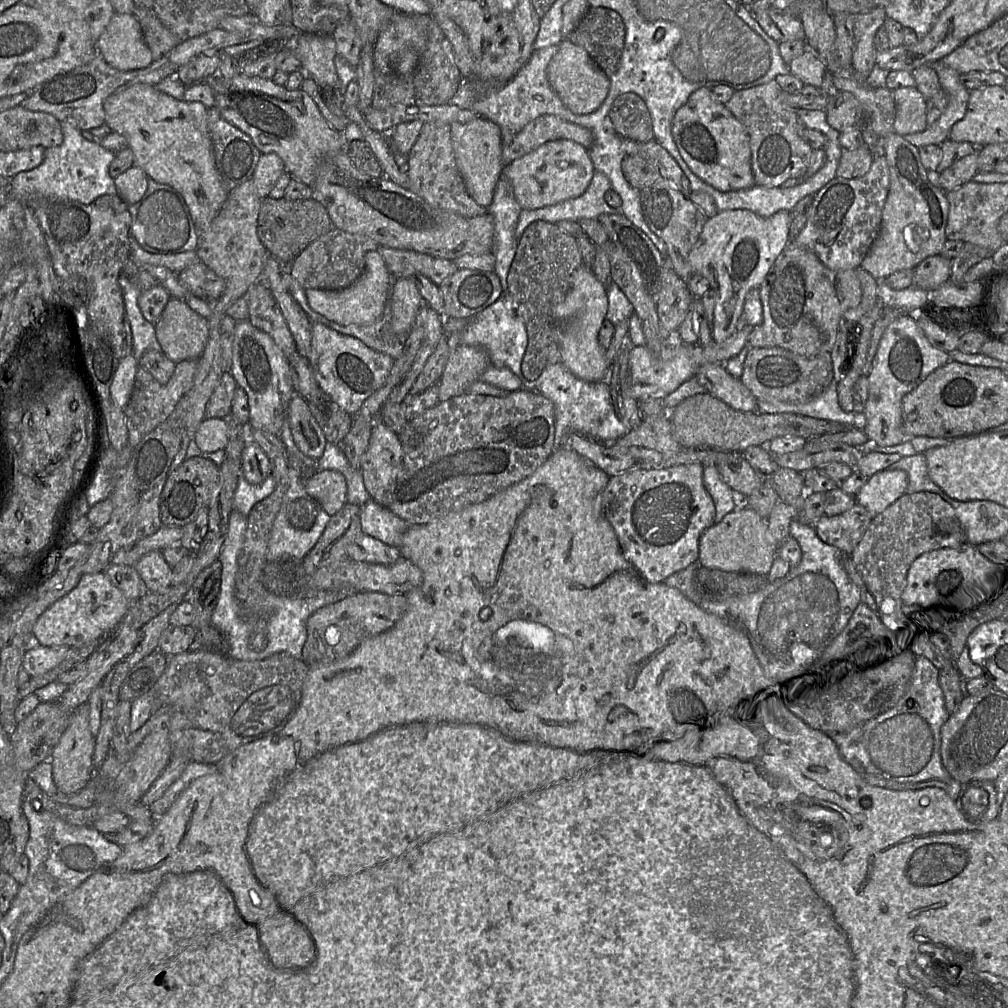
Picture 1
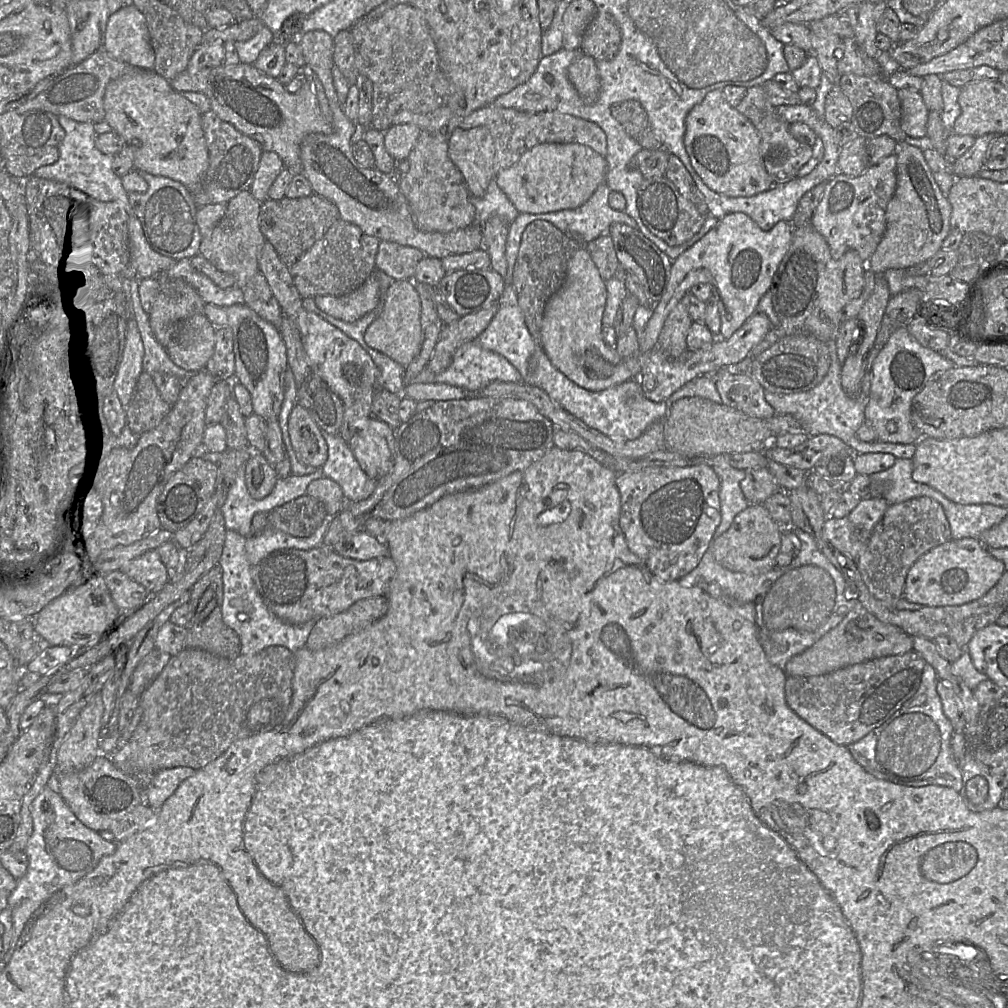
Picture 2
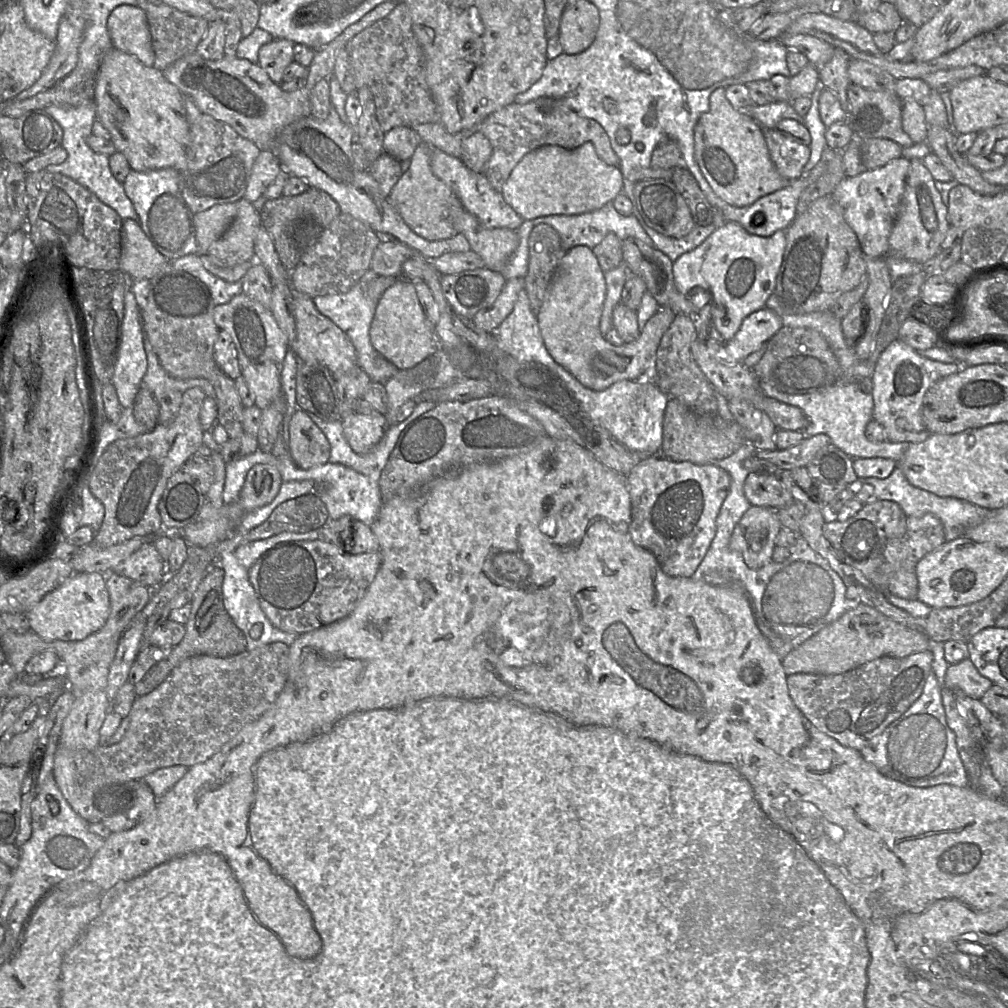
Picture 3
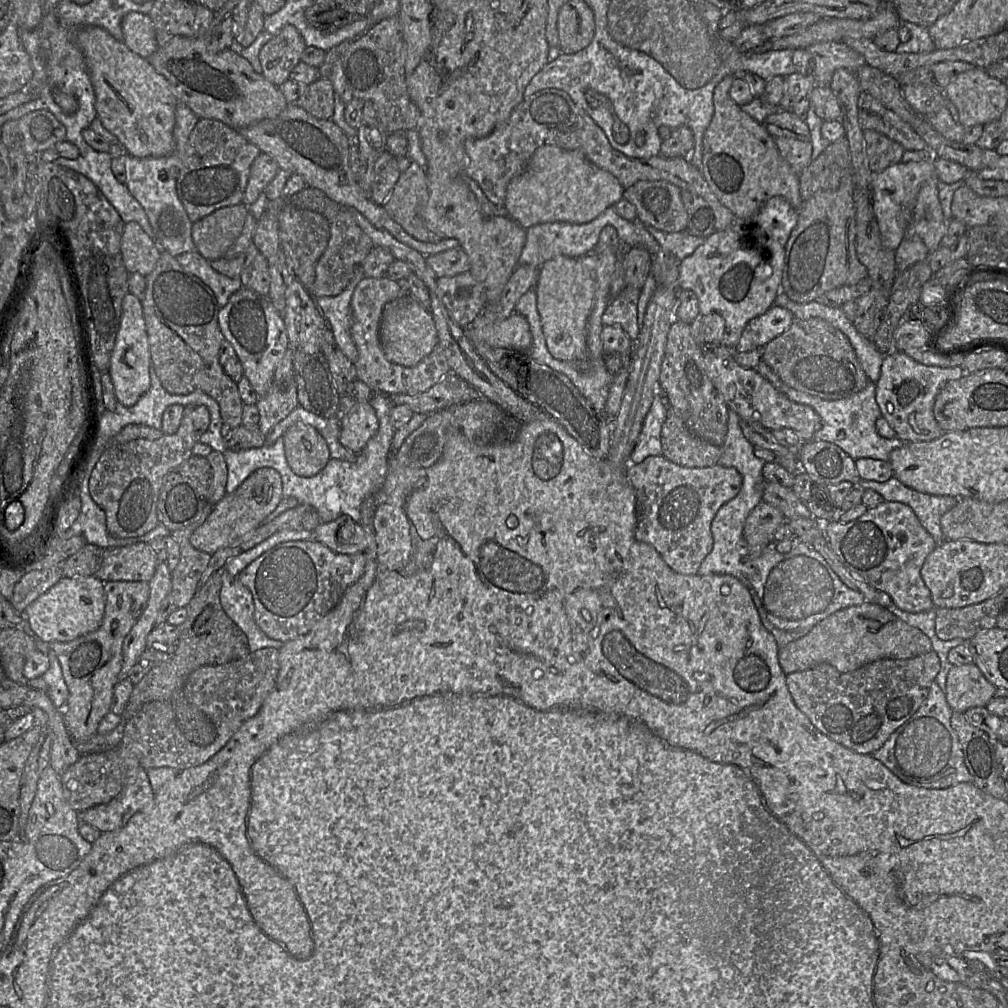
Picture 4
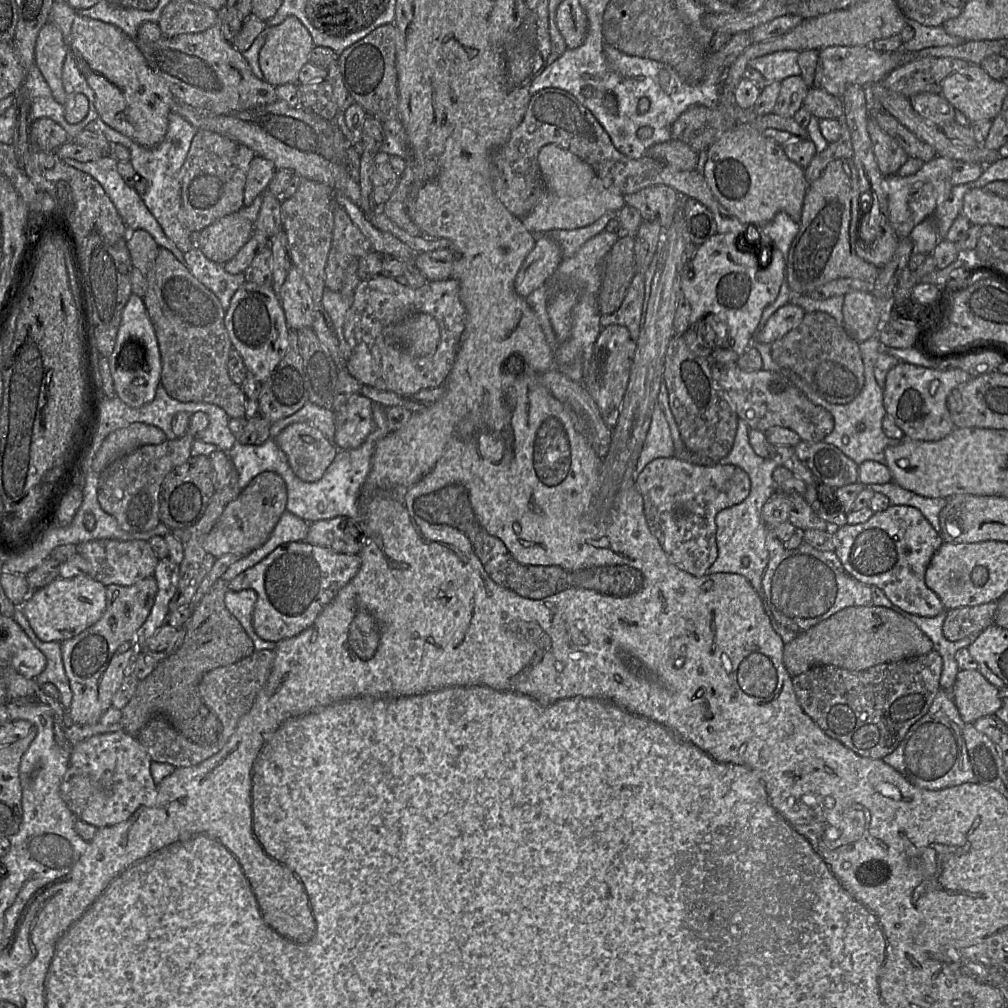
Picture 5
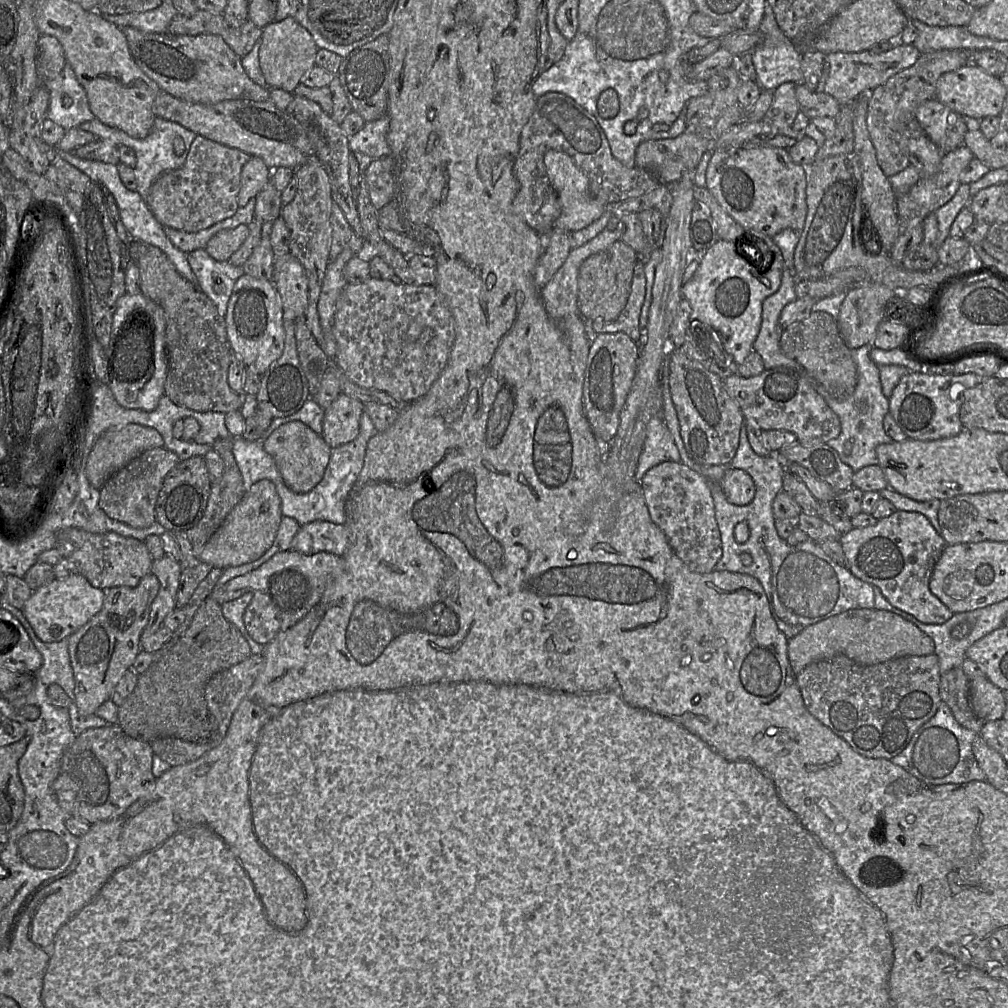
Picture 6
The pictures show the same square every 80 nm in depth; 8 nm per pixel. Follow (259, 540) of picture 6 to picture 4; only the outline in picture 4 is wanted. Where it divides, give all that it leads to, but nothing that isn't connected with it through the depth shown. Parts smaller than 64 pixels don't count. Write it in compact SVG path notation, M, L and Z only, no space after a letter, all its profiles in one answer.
M262 467L254 471L236 491L226 494L216 505L205 522L190 536L191 545L210 555L226 547L240 545L277 508L283 498L282 479L277 470Z

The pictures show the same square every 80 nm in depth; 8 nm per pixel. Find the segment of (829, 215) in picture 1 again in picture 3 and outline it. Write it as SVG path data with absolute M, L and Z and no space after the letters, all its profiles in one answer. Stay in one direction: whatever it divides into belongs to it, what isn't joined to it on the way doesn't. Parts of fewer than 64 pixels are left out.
M895 158L886 165L864 170L857 176L844 177L831 196L843 208L844 219L855 232L862 252L868 257L885 257L889 253L891 234L905 190L910 160Z

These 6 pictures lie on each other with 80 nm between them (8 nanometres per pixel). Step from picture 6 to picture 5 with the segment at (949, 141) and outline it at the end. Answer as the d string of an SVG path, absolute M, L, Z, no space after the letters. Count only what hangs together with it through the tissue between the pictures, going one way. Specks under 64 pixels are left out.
M920 93L909 101L917 114L940 128L955 121L955 108L941 94Z

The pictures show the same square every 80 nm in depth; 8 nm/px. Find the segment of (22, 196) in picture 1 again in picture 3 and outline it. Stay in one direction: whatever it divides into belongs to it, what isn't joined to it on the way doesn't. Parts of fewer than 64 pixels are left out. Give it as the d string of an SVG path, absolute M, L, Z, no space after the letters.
M95 101L87 102L77 107L51 105L44 110L62 127L63 139L60 146L68 153L63 163L49 165L45 169L51 173L68 176L83 185L103 203L113 208L123 220L133 219L139 221L139 216L132 201L125 193L123 184L113 176L110 170L110 156L94 152L87 144L86 140L92 134L92 126L97 119Z

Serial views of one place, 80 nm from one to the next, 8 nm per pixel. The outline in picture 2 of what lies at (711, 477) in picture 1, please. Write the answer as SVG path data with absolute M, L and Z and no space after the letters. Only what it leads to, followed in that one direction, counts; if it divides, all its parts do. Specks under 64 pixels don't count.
M714 466L715 473L720 481L719 503L721 521L714 539L725 533L731 526L734 518L750 504L744 497L740 483L746 476L745 470L731 466Z

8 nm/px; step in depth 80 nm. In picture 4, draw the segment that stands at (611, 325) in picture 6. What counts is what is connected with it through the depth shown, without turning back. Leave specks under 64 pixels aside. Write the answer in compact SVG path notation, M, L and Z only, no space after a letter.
M626 286L617 297L611 299L602 316L603 325L620 325L631 341L636 340L640 334L638 301L641 291L642 289Z

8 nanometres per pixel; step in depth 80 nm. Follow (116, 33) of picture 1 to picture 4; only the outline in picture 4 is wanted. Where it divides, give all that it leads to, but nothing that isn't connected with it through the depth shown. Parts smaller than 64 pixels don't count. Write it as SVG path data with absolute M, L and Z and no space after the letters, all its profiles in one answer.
M129 12L121 22L123 42L143 58L149 58L157 49L152 19L140 12Z

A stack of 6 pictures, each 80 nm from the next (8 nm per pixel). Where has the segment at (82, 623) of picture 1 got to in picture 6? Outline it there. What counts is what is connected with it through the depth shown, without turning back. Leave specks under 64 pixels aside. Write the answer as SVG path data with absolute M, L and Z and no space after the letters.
M81 574L55 578L34 590L25 601L22 611L37 637L43 642L57 642L68 638L84 626L103 606L105 591L93 587Z

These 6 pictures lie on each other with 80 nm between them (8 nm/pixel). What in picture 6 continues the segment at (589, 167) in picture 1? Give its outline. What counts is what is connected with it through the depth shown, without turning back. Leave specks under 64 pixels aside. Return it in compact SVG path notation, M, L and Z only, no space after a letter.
M549 150L544 156L544 164L561 204L561 214L553 224L553 230L569 233L578 231L599 219L609 209L590 196L587 176L576 166L569 155L557 150Z

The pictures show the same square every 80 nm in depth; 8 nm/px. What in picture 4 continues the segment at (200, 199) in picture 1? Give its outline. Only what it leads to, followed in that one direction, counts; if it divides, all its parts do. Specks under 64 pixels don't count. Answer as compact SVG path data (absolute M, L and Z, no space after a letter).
M89 25L76 29L75 44L83 53L94 87L97 117L103 126L117 137L127 154L137 158L148 158L173 153L175 112L179 102L169 81L146 58L130 50L123 41L117 40L102 27Z

